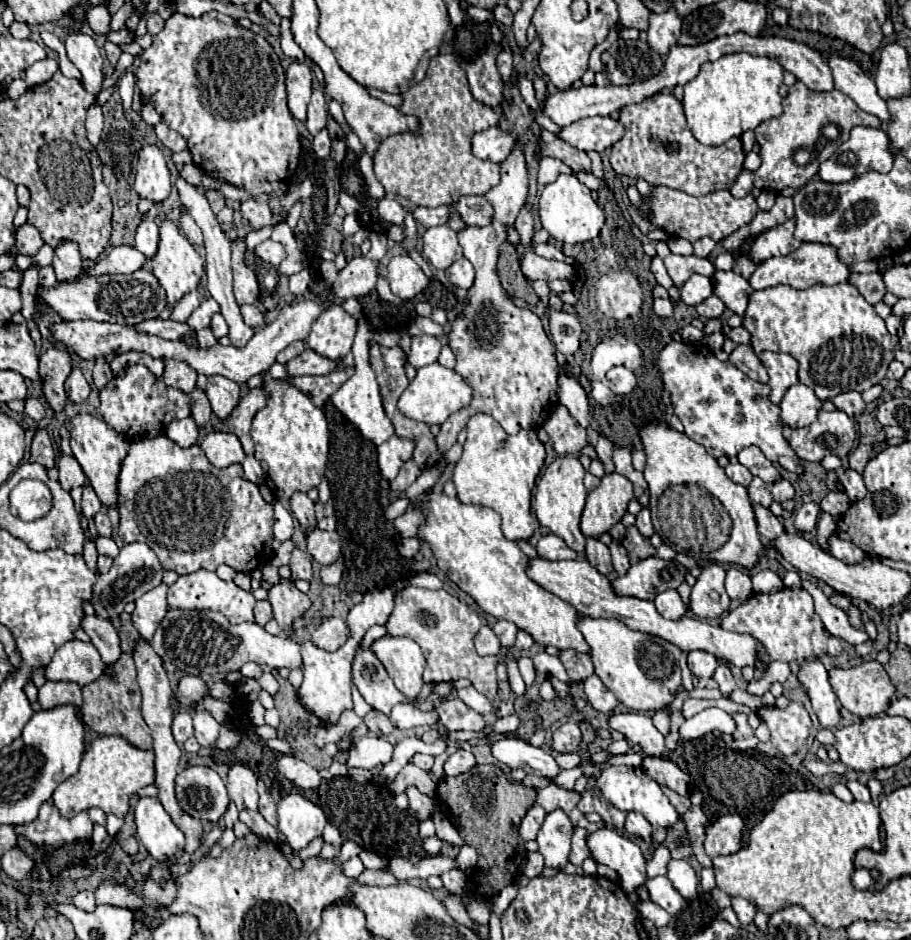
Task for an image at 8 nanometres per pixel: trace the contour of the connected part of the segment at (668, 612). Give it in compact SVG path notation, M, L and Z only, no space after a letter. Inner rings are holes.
M675 589L659 593L653 603L655 603L657 611L665 619L679 619L679 617L683 617L687 613L687 607L683 605L683 601L681 601L681 597L679 597L679 593Z

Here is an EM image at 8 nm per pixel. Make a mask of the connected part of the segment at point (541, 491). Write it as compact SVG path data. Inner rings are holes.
M561 455L555 457L553 463L545 469L545 473L537 481L537 491L535 491L535 515L541 525L551 529L555 535L559 535L571 549L575 549L581 557L585 553L585 535L579 529L579 519L585 507L585 497L587 489L583 487L583 477L585 469L579 463L575 455Z

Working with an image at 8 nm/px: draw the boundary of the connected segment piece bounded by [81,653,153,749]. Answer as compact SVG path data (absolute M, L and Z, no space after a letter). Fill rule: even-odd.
M123 653L121 659L113 665L113 669L117 673L117 681L111 681L107 675L101 675L97 681L83 687L83 721L99 735L119 735L139 749L151 749L153 739L147 723L141 717L141 693L135 679L135 665L131 653Z

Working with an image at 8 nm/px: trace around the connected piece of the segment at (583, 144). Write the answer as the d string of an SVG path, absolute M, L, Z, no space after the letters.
M589 117L579 119L567 127L563 127L555 137L563 139L571 147L581 151L605 151L613 143L617 143L623 135L623 127L613 117Z

